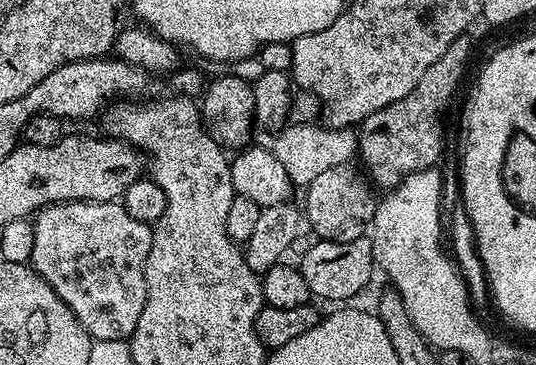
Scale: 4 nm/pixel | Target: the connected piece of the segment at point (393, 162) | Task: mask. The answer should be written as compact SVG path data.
M469 35L456 38L456 42L452 42L452 46L448 46L448 50L444 50L444 54L440 54L424 74L420 74L420 82L412 86L409 94L384 106L384 110L376 110L376 114L363 120L357 129L357 155L362 156L361 167L382 190L396 187L408 174L433 168L439 163L437 160L442 156L442 115L466 72L470 39Z

